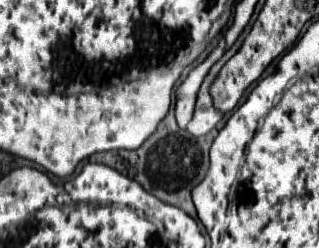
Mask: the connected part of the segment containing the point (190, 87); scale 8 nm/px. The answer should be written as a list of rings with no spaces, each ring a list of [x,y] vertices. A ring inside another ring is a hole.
[[[222,41],[218,43],[218,47],[206,57],[204,63],[200,63],[196,69],[190,71],[190,75],[186,77],[186,81],[178,87],[176,91],[176,121],[178,125],[184,129],[190,121],[190,117],[194,115],[194,99],[198,97],[198,89],[206,77],[206,73],[210,71],[210,67],[222,57]]]

